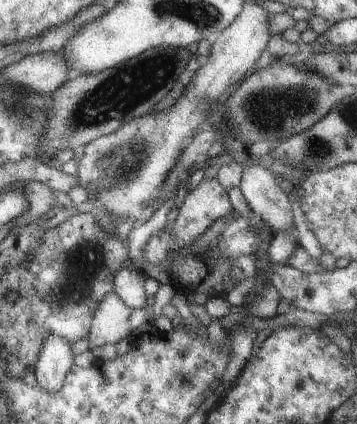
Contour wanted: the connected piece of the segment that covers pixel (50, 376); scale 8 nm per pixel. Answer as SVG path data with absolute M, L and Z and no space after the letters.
M55 335L47 336L34 364L38 387L49 394L57 392L72 365L73 357L71 345L65 339Z

